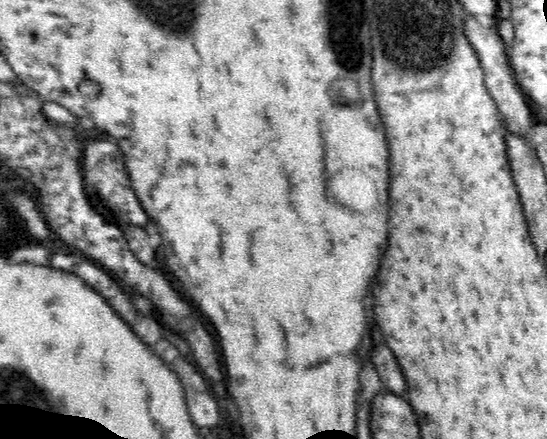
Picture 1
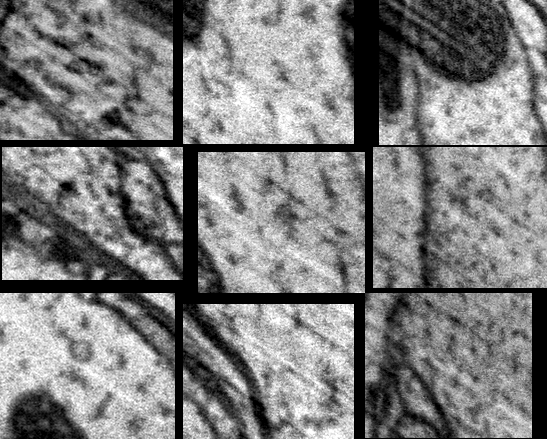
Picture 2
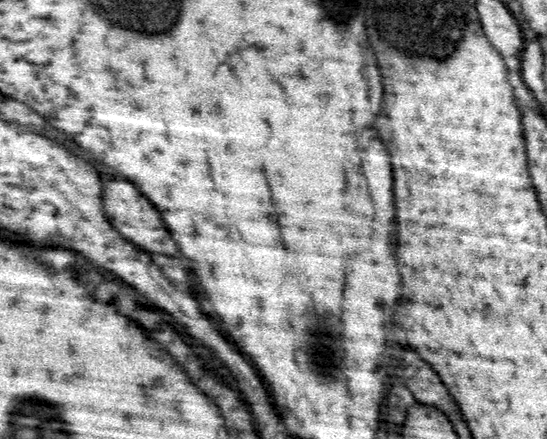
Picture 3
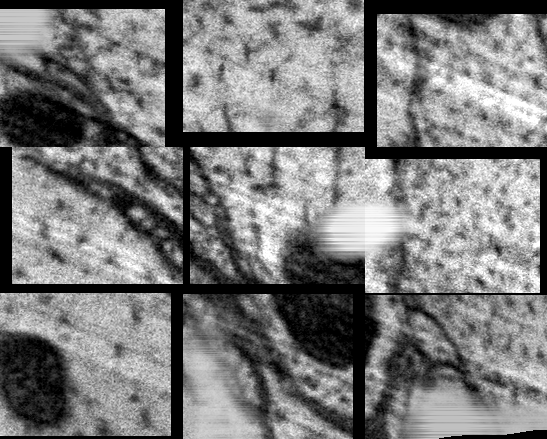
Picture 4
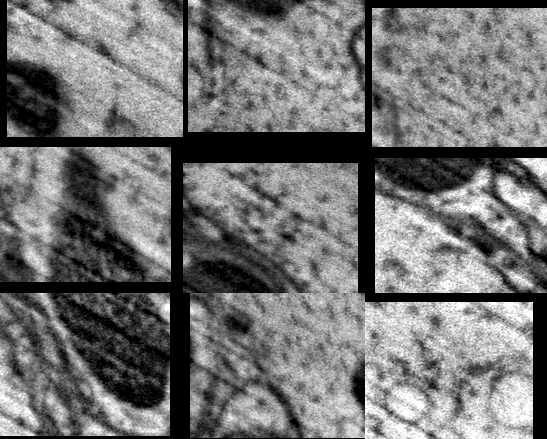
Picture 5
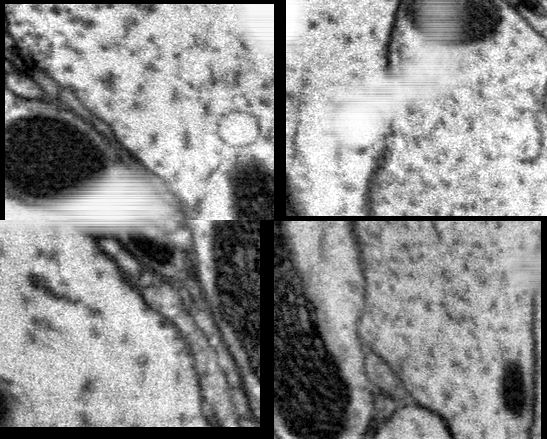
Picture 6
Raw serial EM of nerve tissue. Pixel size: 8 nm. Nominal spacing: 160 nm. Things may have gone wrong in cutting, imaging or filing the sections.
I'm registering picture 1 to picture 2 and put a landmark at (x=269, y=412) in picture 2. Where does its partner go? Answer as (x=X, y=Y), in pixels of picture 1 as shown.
(x=238, y=368)

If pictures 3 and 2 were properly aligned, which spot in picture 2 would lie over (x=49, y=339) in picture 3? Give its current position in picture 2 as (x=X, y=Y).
(x=48, y=322)

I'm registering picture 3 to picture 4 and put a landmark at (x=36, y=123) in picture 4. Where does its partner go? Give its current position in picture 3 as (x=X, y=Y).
(x=29, y=163)

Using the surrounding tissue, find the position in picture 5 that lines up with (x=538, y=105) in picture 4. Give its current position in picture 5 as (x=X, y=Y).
(x=342, y=115)

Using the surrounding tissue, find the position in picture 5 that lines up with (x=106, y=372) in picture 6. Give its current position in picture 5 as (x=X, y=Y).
(x=138, y=60)

